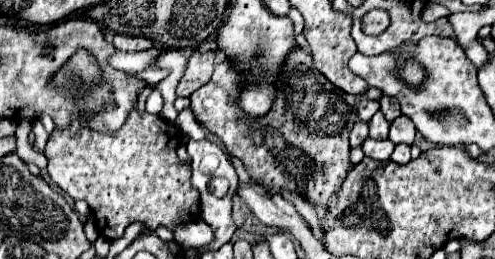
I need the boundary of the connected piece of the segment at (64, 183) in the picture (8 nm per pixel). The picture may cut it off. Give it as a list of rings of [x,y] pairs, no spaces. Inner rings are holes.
[[[132,110],[126,124],[118,130],[118,134],[90,134],[90,130],[82,130],[82,134],[70,134],[68,130],[54,130],[46,144],[48,158],[48,174],[56,186],[68,192],[72,198],[82,198],[88,202],[90,210],[94,210],[94,218],[98,224],[100,236],[114,240],[120,238],[132,222],[144,222],[148,228],[156,230],[158,226],[166,226],[168,230],[176,230],[182,222],[200,220],[200,202],[198,190],[194,190],[190,182],[190,166],[182,164],[176,156],[176,148],[182,142],[180,130],[154,114],[140,114]],[[164,126],[172,126],[172,136],[162,134]]]

